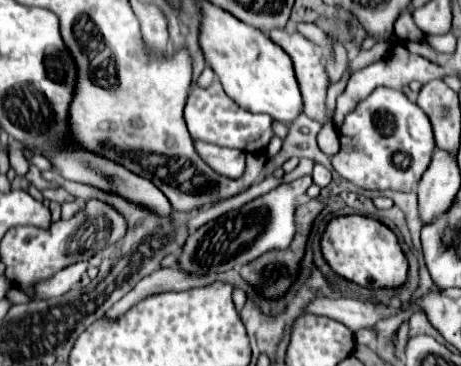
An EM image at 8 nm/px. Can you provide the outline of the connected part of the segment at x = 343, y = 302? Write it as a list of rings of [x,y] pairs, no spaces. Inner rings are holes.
[[[341,296],[341,298],[317,298],[309,308],[306,308],[306,312],[335,318],[355,332],[359,328],[373,326],[379,318],[391,316],[397,310],[391,306],[371,304],[371,302]]]

